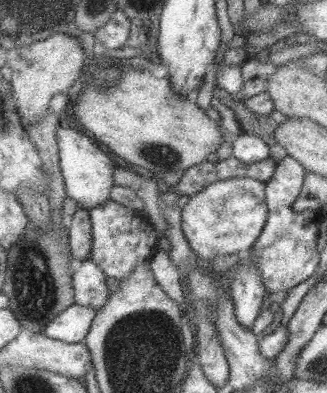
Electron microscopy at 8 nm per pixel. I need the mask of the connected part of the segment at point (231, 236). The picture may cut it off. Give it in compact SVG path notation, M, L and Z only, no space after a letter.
M234 177L217 181L191 197L184 208L184 229L201 260L210 261L217 256L244 254L255 246L268 222L266 184L250 177Z

